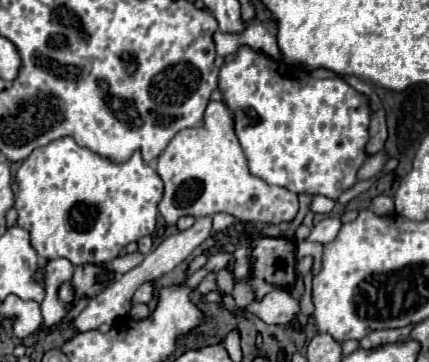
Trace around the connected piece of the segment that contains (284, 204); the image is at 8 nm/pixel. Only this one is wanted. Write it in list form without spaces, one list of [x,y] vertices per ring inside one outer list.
[[[210,102],[204,112],[204,124],[196,128],[180,130],[166,150],[156,158],[156,172],[160,174],[164,182],[164,196],[158,202],[158,212],[166,222],[176,222],[180,216],[210,216],[216,212],[228,212],[236,216],[238,220],[246,222],[266,222],[266,224],[280,224],[290,222],[298,212],[298,196],[292,196],[292,192],[284,192],[284,188],[268,186],[264,180],[256,180],[248,172],[248,164],[244,160],[242,148],[236,144],[236,134],[232,132],[232,112],[224,108],[224,102]]]

